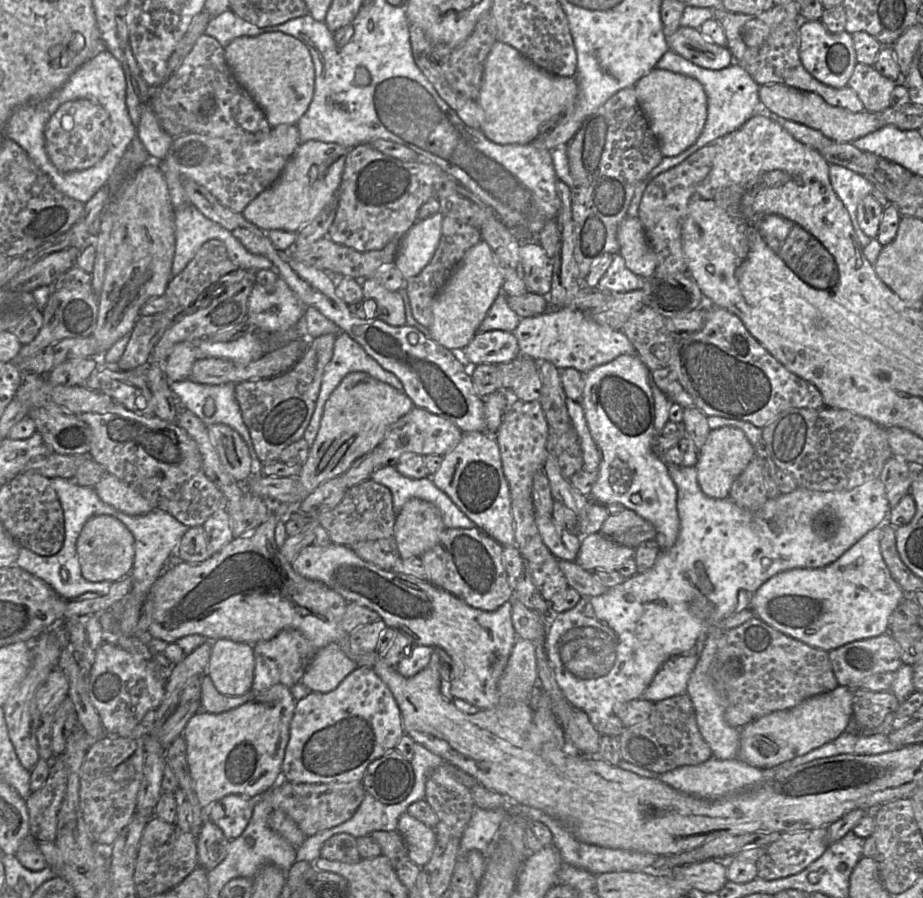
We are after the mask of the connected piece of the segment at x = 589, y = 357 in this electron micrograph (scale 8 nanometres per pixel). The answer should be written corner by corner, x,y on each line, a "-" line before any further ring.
559,308
550,309
538,316
521,318
512,332
517,339
521,355
533,360
547,360
559,370
574,368
586,374
620,355
636,354
633,344
624,332
597,323
587,312

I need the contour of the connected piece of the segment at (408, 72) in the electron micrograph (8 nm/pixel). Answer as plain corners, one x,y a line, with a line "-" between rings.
362,6
359,14
353,21
353,25
355,27
353,37
345,46
338,48
334,41
334,33
332,33
328,29
324,21
317,21
309,14
291,19
283,24
267,27
258,27
252,23
243,20
238,15
236,15
231,9
229,9
215,17
212,17
204,33
206,33
208,36
215,38
224,49
232,40
234,40
237,37
257,36
260,34
272,32
282,32
284,34
288,34
304,43
312,57
315,69
315,85
314,95
309,105
309,108
297,123
301,142
304,143
308,140
317,140
326,143
337,143
345,148
351,149
361,144
370,144
375,140
390,140
414,150
419,156
423,156
424,158
438,165
445,172
447,172
453,179
455,179
461,185
466,187
470,192
476,195
487,205
489,205
494,210
499,219
509,229
526,228
531,233
535,241
523,242
519,247
519,255
524,270
524,281
527,288
527,292
533,292
535,294
547,297
551,290
553,259
549,258
546,255
545,250
537,242
537,236
539,235
540,231
542,230
542,228
548,220
557,218
558,216
561,207
561,202
556,191
556,181
560,180
570,188
572,186
572,178
570,175
567,155
567,144
560,144
553,148
551,151
547,149
538,148
534,145
533,142
528,144
497,144
490,141
482,133
480,129
474,129
467,126
457,115
457,113
446,103
446,101
444,101
439,96
433,85
428,81
428,79
425,77
425,75
422,73
422,71
415,63
411,49
409,36
409,22
407,19
407,15
404,15
403,20
403,18
397,18
397,15
390,14
389,16
384,13
374,13
373,19
367,19
367,14
365,14
365,6

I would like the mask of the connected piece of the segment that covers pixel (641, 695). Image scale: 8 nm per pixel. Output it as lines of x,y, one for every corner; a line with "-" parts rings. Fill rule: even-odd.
667,463
670,477
677,488
677,509
680,518
680,530
675,544
667,551
661,552
654,566
644,573
638,573
623,583
608,588
607,592
598,596
584,596
570,610
554,613
548,626
545,648
554,670
554,676
562,689
566,700
576,709
582,710
589,716
592,724
599,730
601,723
615,713
618,704
635,699
649,700
654,703
686,693
688,680
700,658
708,630
712,625
720,625
737,607
738,594
741,590
755,593
767,580
780,572
794,568
821,568
836,561
849,548
857,543
866,533
875,527
882,526
888,519
890,506
885,486
880,478
865,482
847,491
821,492
797,487
788,494
781,494
777,498
769,498
765,504
756,511
739,507
729,497
725,499
711,498
701,489
695,466
677,466
-
818,514
830,514
835,517
838,525
835,533
830,537
820,536
815,528
814,521

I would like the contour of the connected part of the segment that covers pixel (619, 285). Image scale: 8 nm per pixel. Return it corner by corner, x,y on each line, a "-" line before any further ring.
617,253
610,267
600,279
597,289
602,292
630,292
643,289
644,281
645,279
628,269
623,256

